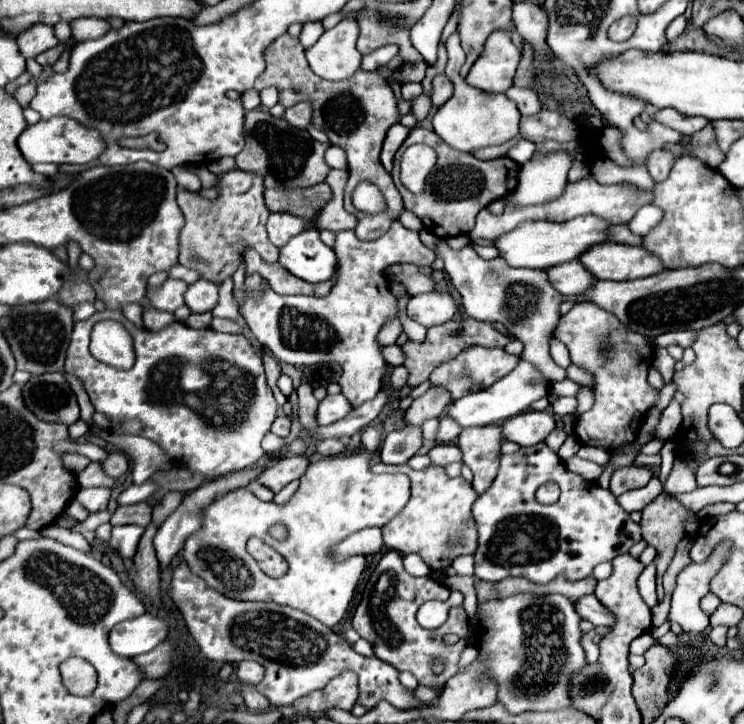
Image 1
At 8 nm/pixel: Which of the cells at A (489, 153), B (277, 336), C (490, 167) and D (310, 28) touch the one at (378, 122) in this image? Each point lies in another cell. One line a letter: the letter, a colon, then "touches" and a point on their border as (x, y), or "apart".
A: apart
B: touches (373, 239)
C: touches (398, 190)
D: touches (301, 43)

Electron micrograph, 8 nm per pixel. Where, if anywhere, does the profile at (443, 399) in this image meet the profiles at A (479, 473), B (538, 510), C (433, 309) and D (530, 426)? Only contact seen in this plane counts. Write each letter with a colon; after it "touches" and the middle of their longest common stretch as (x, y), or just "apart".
A: apart
B: apart
C: apart
D: apart

